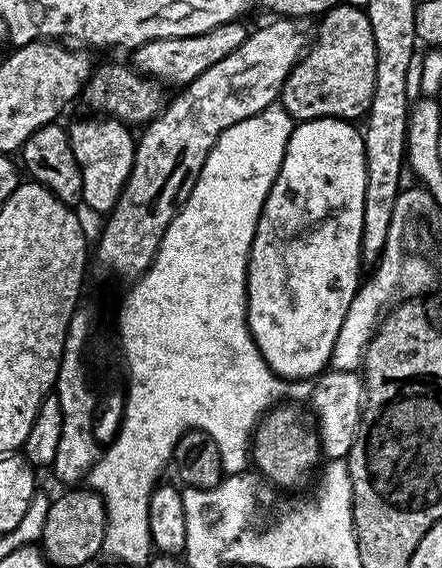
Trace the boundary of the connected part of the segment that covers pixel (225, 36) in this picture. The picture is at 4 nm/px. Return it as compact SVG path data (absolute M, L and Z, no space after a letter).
M242 21L230 22L221 24L217 29L210 30L208 34L198 34L192 38L153 40L143 46L136 46L133 50L133 54L135 54L134 69L160 83L176 82L176 87L182 88L197 76L201 76L201 72L205 72L205 68L213 68L213 64L217 64L217 60L225 60L225 56L229 56L229 52L237 52L237 48L241 48L241 44L245 44L249 30L243 25Z

